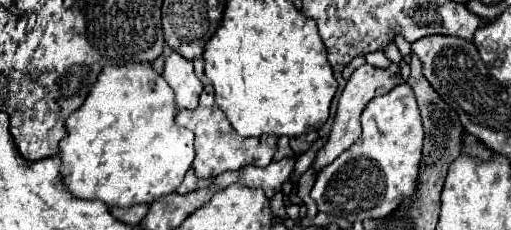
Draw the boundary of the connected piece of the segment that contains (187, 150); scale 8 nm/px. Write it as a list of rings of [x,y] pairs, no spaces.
[[[152,63],[104,67],[84,105],[66,119],[68,135],[60,141],[60,171],[70,193],[80,199],[100,199],[110,207],[152,203],[174,193],[194,159],[194,133],[176,125],[176,111],[174,91],[152,69]]]

